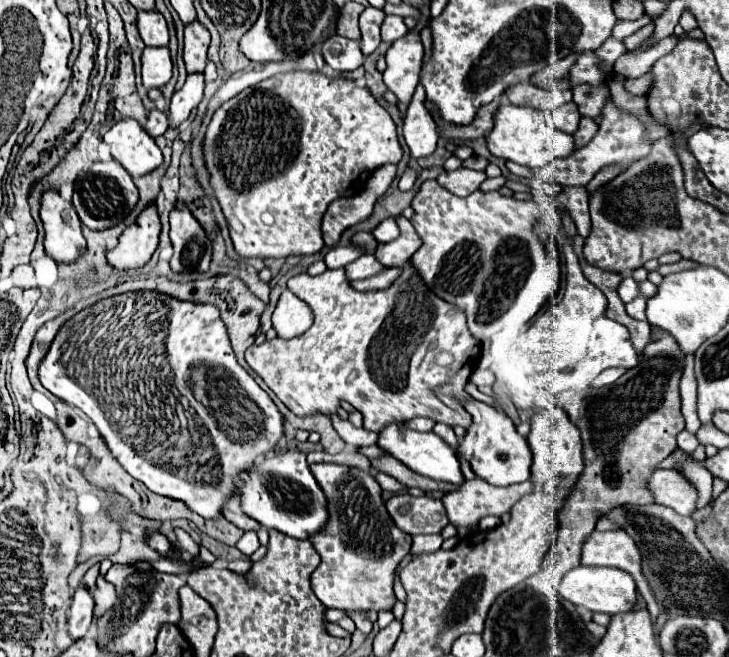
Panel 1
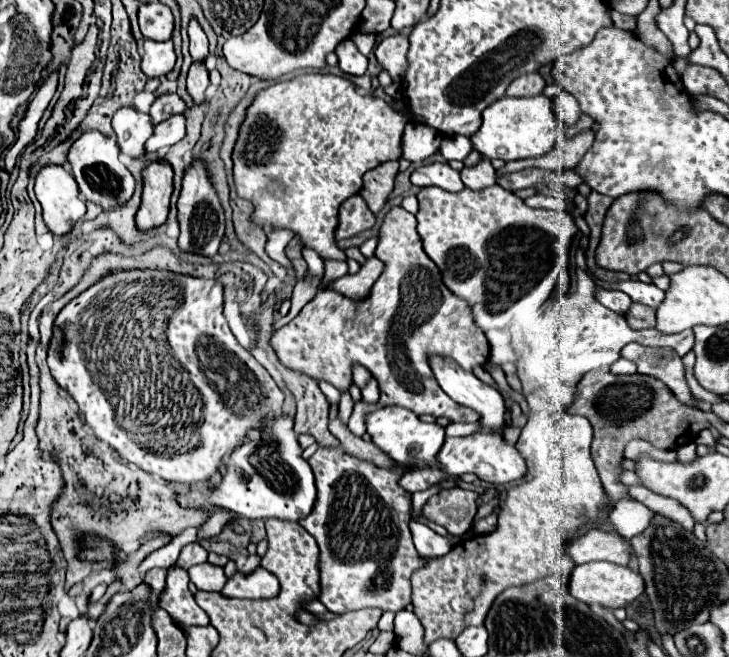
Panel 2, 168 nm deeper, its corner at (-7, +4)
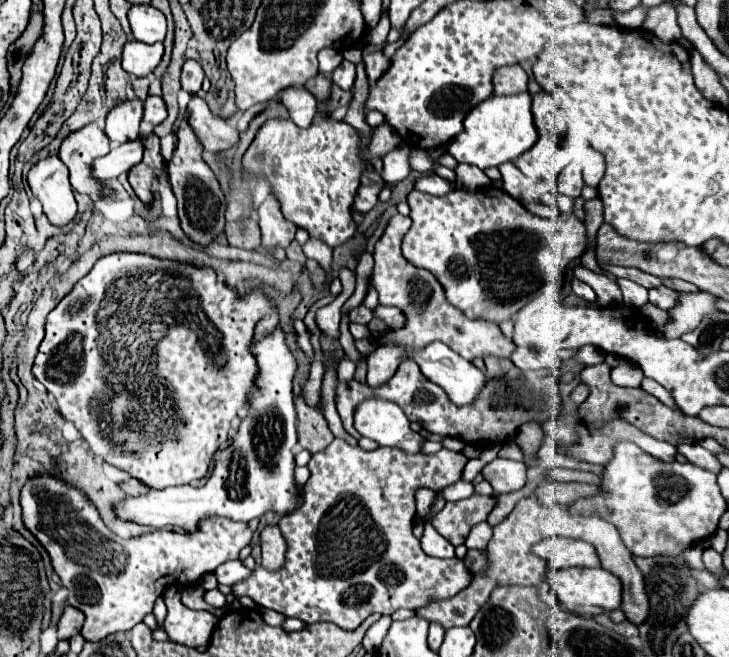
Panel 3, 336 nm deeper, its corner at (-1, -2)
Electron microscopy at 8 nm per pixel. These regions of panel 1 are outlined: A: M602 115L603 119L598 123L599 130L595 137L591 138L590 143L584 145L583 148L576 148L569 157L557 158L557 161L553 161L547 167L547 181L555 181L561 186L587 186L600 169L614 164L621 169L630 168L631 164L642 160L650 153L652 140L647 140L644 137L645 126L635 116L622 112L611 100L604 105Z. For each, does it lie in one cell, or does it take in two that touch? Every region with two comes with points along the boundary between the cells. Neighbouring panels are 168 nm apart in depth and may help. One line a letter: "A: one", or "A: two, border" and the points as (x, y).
A: one

